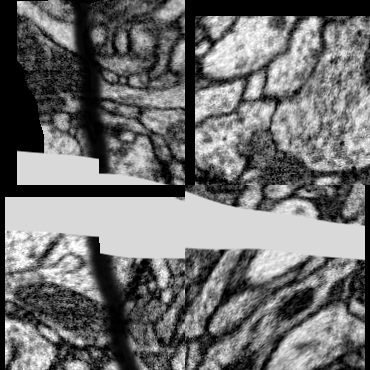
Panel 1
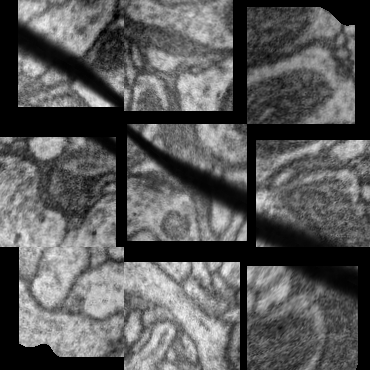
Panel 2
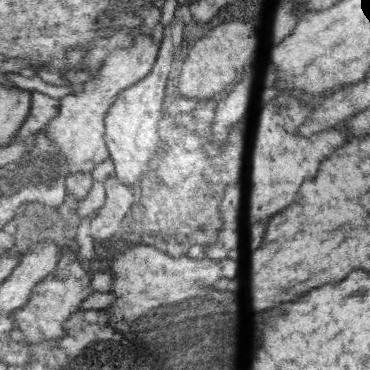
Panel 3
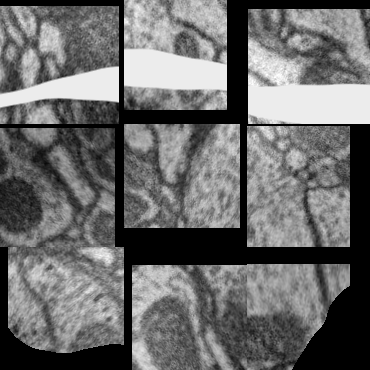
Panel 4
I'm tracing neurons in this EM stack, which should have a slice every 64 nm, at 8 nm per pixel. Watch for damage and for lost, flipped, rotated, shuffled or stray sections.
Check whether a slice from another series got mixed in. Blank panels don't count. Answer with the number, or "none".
3

